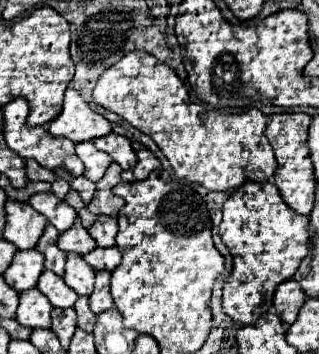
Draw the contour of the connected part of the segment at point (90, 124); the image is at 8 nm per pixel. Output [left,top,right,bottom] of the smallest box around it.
[48,88,112,144]

